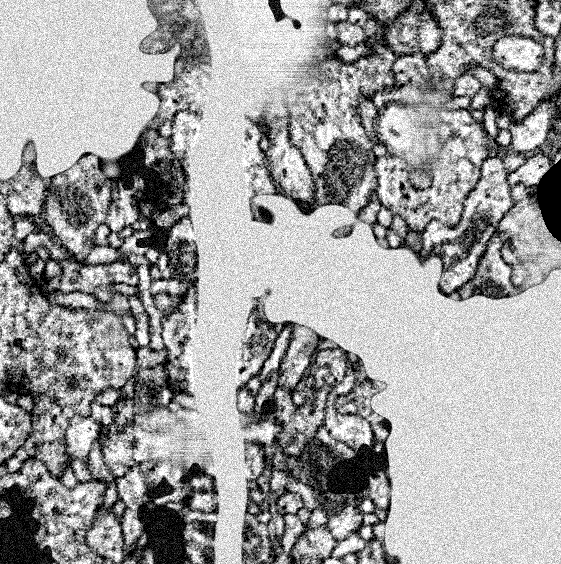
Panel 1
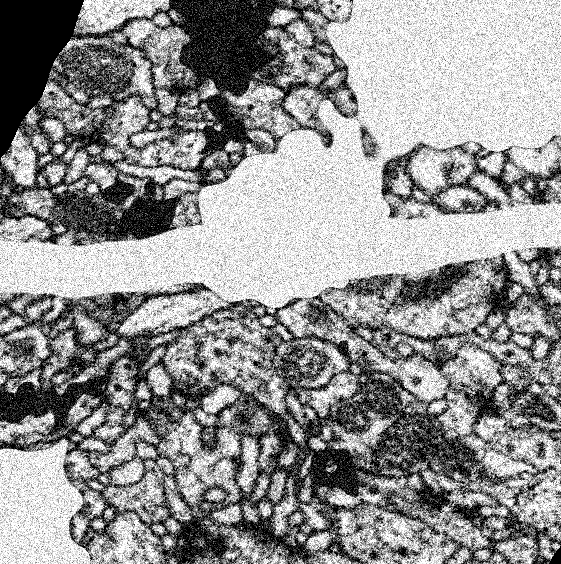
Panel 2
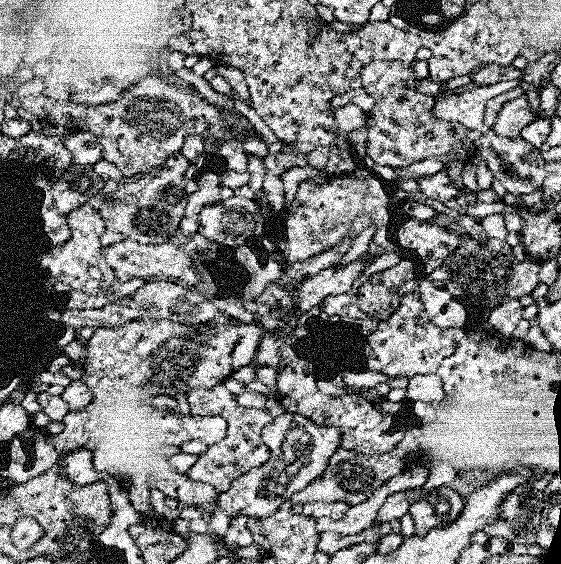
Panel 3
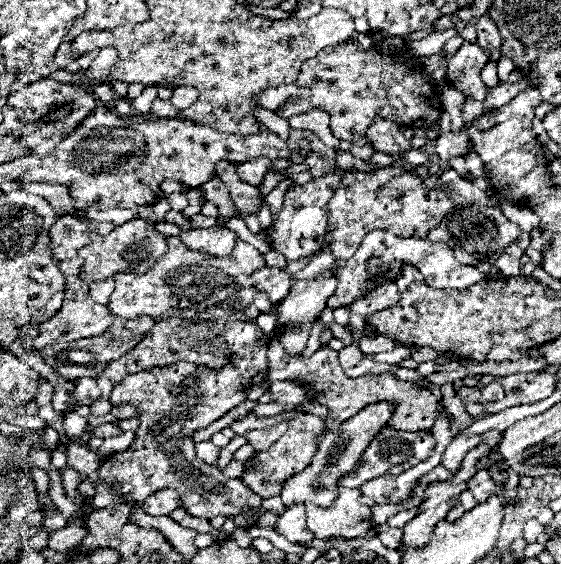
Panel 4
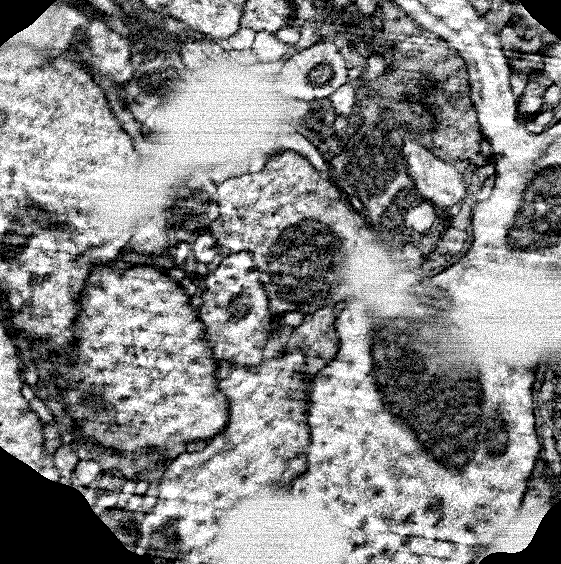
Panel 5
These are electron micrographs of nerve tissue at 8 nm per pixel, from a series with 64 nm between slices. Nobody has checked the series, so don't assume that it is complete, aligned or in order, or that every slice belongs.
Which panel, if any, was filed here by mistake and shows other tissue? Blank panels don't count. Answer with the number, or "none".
5

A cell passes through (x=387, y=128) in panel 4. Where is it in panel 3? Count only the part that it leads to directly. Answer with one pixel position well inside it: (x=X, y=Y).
(x=440, y=188)

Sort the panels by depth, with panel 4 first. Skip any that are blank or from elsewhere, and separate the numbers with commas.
4, 3, 1, 2

